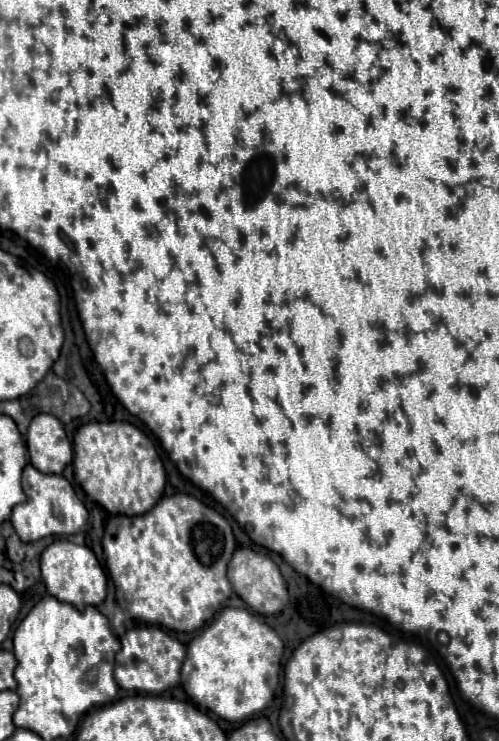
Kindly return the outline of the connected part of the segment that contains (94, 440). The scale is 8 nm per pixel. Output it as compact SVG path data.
M88 422L74 434L74 476L84 488L88 498L98 502L110 514L140 516L146 514L164 492L166 474L162 460L152 444L152 440L128 422Z

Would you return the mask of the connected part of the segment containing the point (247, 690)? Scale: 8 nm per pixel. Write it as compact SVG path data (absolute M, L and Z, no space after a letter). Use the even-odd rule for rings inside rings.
M224 608L187 646L186 660L181 668L180 686L196 706L214 712L226 722L246 722L254 714L262 712L274 698L274 690L280 680L280 660L284 644L266 622L262 622L246 608Z

